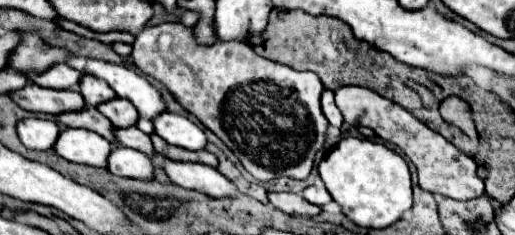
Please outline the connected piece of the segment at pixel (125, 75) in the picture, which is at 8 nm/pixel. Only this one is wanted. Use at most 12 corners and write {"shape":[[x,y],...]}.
{"shape":[[85,59],[83,73],[109,83],[141,117],[165,111],[145,77],[107,61]]}

